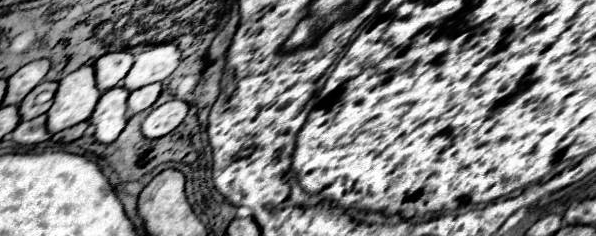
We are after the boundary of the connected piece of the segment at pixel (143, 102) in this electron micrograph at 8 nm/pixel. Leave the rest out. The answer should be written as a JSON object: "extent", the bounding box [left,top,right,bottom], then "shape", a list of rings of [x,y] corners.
{"extent":[127,84,161,116],"shape":[[[149,84],[149,86],[143,86],[135,92],[131,92],[131,96],[127,100],[127,114],[133,116],[137,112],[147,110],[159,98],[159,92],[161,92],[161,84]]]}

